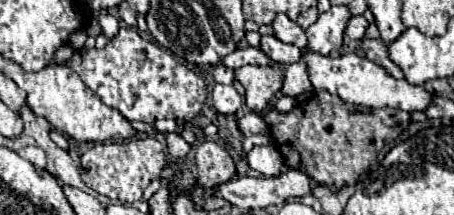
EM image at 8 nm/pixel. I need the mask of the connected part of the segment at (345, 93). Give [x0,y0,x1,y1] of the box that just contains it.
[302,48,434,112]

